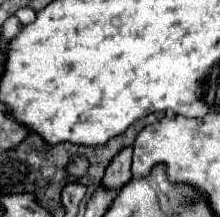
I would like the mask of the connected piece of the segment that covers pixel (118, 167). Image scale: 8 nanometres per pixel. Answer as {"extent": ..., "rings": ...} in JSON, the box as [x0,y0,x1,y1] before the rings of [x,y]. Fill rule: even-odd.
{"extent":[103,147,131,189],"rings":[[[125,147],[107,167],[105,177],[103,177],[103,187],[105,189],[121,189],[127,179],[131,179],[131,147]]]}

